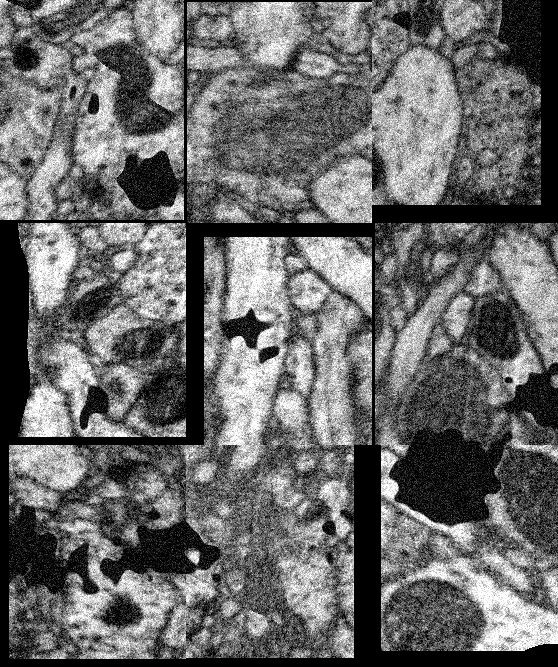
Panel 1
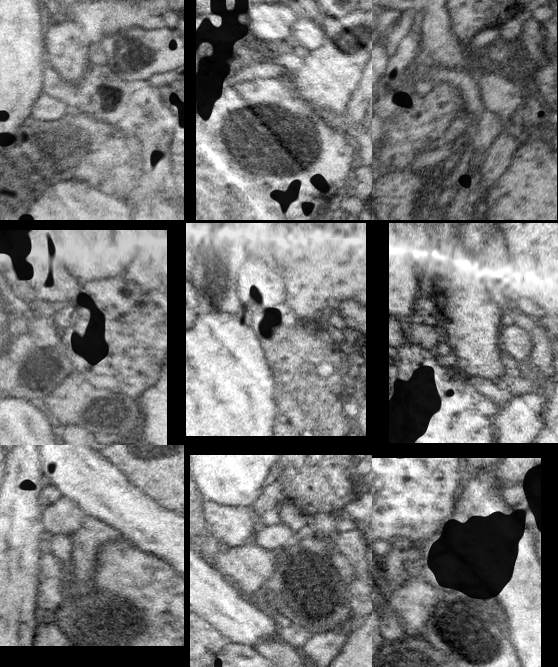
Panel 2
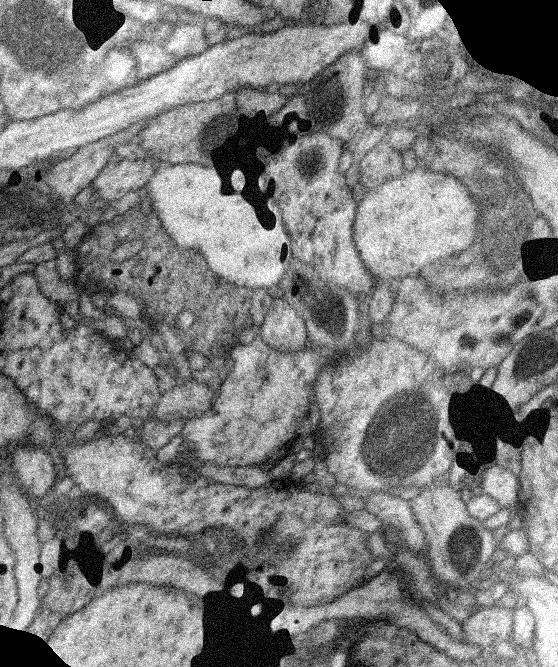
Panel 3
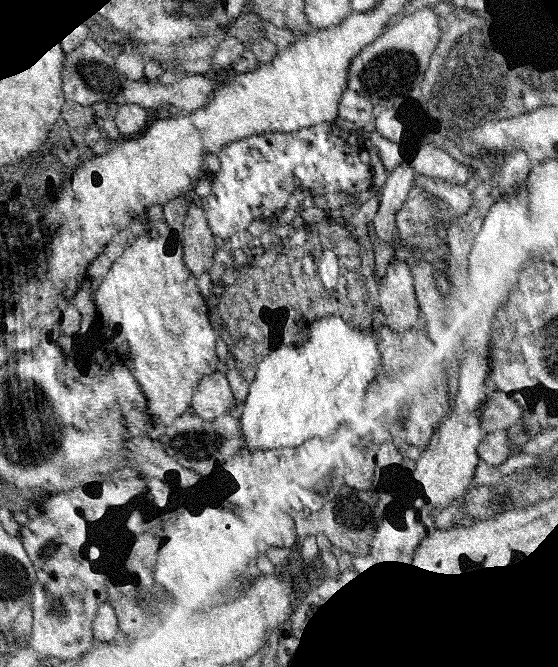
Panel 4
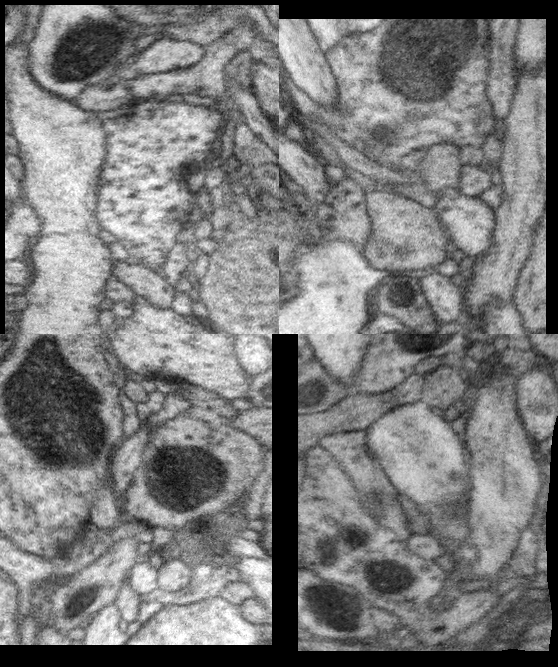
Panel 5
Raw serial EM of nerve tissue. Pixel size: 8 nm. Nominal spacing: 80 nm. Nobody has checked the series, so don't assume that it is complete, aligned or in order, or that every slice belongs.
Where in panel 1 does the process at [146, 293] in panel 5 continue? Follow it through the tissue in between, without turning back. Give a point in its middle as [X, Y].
[30, 494]

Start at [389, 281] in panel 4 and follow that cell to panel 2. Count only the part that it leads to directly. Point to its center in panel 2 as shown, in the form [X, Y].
[233, 525]

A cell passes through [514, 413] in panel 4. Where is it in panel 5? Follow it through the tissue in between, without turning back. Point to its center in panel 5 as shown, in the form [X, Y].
[441, 168]

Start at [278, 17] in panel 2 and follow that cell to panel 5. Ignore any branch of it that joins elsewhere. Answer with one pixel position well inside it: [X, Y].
[175, 575]

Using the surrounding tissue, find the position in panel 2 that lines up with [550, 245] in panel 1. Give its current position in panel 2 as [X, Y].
[528, 536]

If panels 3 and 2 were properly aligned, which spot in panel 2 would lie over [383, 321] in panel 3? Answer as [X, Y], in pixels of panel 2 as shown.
[170, 202]

